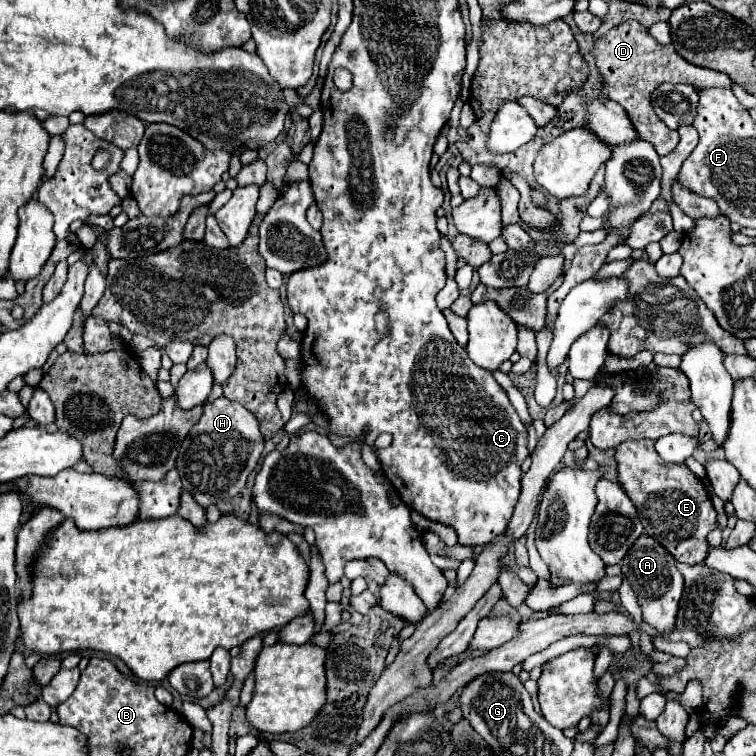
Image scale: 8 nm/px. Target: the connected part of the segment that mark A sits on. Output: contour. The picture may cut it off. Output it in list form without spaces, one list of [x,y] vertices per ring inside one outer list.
[[[640,534],[638,540],[632,544],[624,560],[620,562],[622,574],[628,578],[638,604],[642,608],[642,618],[656,630],[672,630],[676,622],[676,612],[678,612],[678,602],[682,596],[684,588],[684,578],[676,568],[676,558],[654,538]]]

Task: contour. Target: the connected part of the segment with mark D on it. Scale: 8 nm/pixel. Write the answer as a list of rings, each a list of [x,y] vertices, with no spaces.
[[[626,20],[614,26],[612,32],[606,32],[604,36],[596,38],[592,54],[596,60],[598,74],[602,78],[602,96],[618,102],[626,110],[638,136],[652,142],[660,156],[670,154],[678,146],[680,136],[678,132],[668,130],[668,126],[664,126],[664,122],[656,118],[650,104],[650,96],[654,88],[658,88],[662,82],[672,82],[672,84],[684,82],[684,84],[692,84],[700,88],[712,88],[712,86],[730,88],[732,86],[732,80],[726,74],[686,62],[680,54],[676,54],[674,46],[660,46],[648,34],[648,28],[644,28],[636,20]]]

